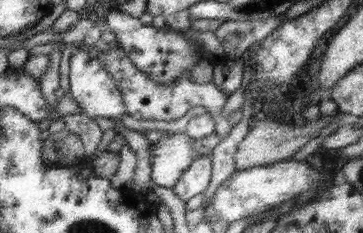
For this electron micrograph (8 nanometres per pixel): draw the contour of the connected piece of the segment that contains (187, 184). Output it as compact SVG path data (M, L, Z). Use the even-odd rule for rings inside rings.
M201 155L198 160L180 177L174 185L174 194L184 202L198 194L205 193L211 181L212 163L210 157Z

